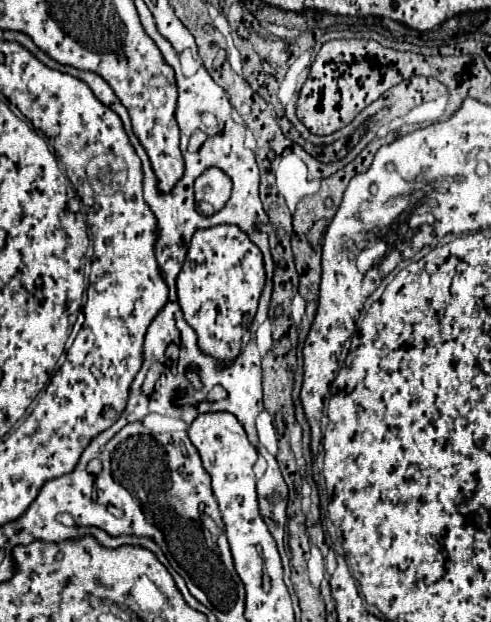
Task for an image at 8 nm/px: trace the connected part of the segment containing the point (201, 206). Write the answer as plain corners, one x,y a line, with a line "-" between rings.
209,168
195,180
195,208
203,216
219,212
231,196
231,180
217,168

